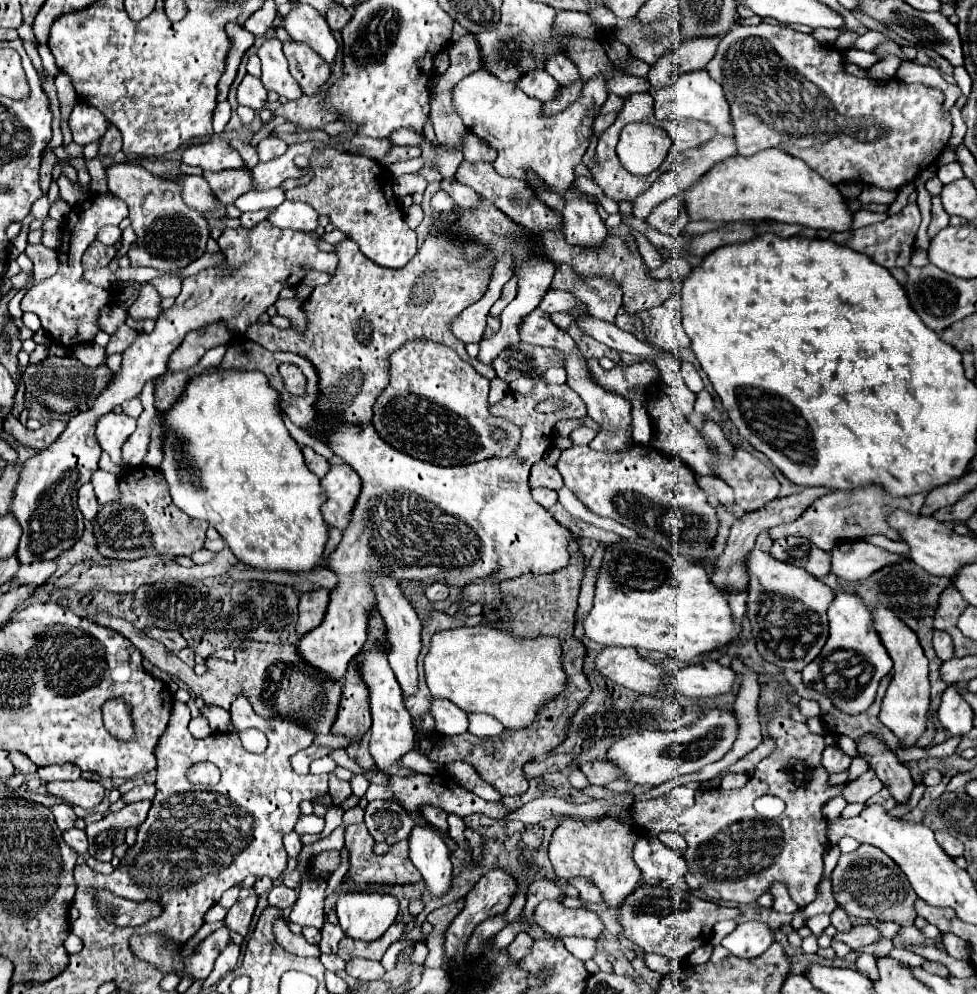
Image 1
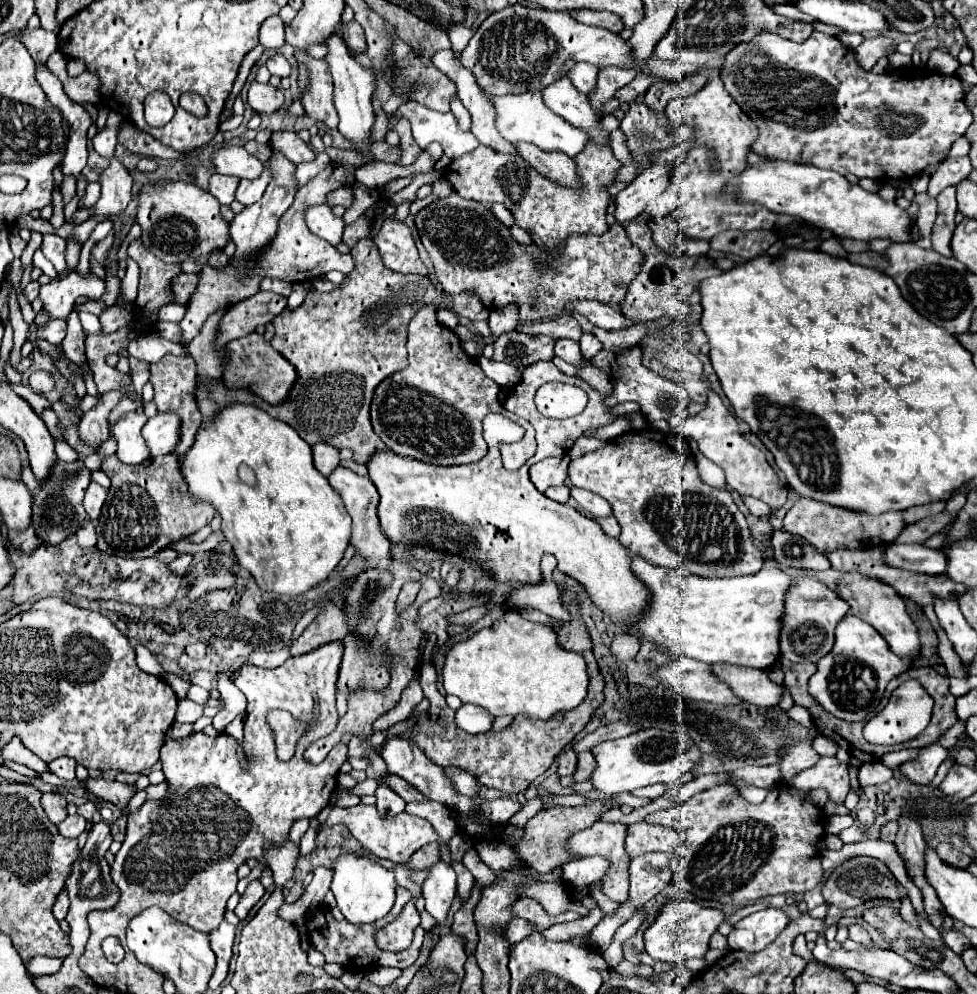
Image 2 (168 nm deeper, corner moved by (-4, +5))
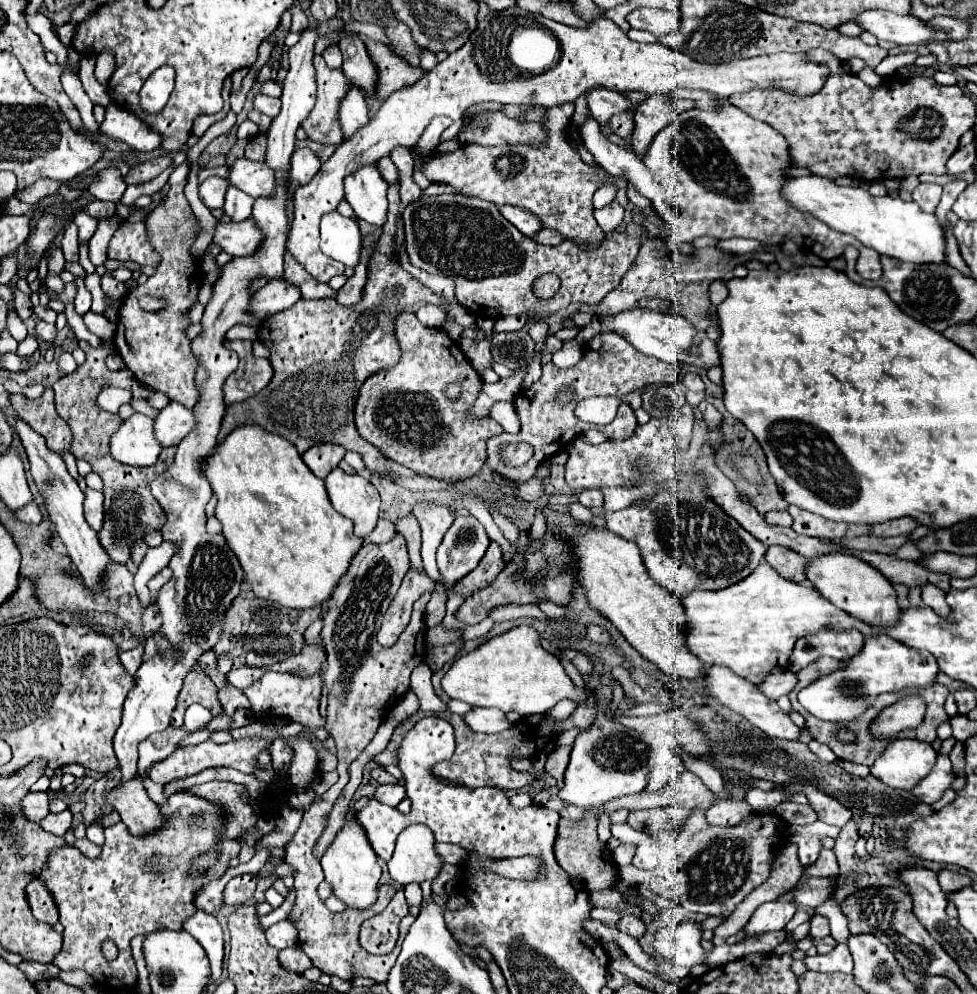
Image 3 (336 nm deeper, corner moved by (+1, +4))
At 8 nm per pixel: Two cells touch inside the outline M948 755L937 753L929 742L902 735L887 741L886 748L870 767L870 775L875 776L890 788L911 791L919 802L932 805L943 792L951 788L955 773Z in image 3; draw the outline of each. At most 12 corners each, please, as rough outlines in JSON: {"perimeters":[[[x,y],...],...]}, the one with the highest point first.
{"perimeters":[[[900,735],[870,767],[890,788],[912,791],[933,769],[929,742]],[[948,755],[936,763],[911,794],[932,805],[951,788],[955,773]]]}

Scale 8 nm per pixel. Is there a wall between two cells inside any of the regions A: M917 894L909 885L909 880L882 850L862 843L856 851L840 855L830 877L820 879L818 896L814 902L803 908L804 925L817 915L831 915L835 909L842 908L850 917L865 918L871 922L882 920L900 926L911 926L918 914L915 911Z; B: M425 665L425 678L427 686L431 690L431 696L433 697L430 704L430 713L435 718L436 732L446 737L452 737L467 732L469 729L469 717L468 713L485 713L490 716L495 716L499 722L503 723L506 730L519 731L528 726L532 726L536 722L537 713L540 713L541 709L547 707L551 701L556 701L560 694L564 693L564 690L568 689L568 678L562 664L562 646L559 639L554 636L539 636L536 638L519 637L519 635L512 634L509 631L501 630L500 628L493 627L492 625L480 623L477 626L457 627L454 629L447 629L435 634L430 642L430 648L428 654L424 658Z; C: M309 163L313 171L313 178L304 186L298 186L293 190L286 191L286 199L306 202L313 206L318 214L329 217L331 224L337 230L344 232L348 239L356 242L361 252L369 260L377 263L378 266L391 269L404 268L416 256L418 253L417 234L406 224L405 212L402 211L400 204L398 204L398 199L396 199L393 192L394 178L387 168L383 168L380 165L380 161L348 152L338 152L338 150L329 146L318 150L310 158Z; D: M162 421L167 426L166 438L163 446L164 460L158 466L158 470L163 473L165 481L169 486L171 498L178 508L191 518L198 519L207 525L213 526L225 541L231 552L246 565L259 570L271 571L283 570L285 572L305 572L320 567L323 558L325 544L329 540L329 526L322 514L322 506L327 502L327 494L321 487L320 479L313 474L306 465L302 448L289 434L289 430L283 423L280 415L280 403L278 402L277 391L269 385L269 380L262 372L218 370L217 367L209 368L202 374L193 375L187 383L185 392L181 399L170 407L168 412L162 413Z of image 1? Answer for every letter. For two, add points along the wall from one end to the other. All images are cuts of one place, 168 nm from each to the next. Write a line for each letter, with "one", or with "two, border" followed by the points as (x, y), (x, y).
A: two, border (830, 877), (832, 898), (838, 907)
B: two, border (433, 699), (443, 698), (449, 700), (468, 712)
C: one
D: one

